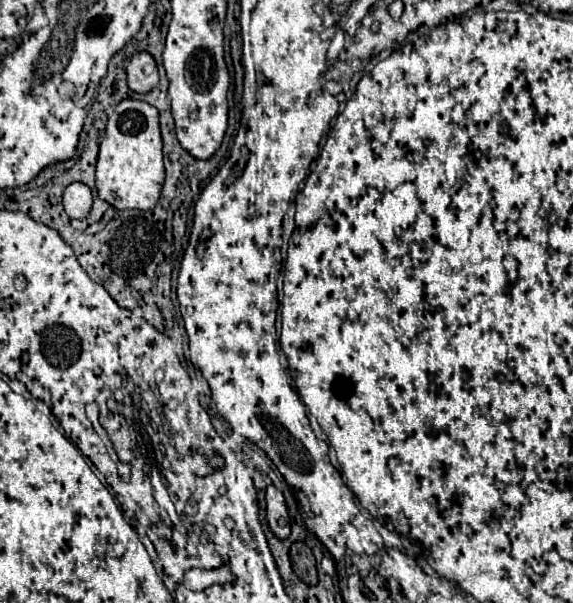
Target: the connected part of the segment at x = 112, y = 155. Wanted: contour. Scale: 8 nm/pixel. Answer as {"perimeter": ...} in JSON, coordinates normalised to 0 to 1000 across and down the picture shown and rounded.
{"perimeter":[[[218,164],[190,187],[183,227],[169,267],[169,320],[204,347],[267,347],[288,300],[284,237],[277,221],[277,187],[267,174]]]}

